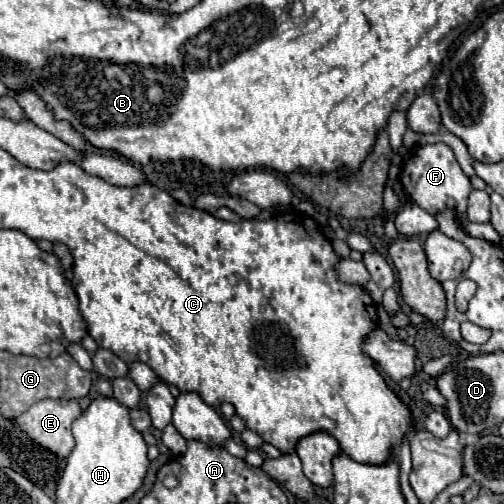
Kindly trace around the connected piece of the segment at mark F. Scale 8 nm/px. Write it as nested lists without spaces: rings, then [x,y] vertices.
[[[435,143],[435,145],[423,145],[423,147],[411,151],[403,163],[399,181],[403,185],[407,199],[417,203],[427,213],[437,215],[441,211],[451,209],[457,221],[467,219],[467,197],[473,191],[473,185],[471,185],[469,177],[461,171],[449,145]]]

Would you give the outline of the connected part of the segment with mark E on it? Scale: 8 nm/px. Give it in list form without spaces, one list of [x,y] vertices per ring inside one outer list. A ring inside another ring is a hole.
[[[43,399],[27,413],[17,417],[17,425],[27,437],[45,449],[57,453],[59,457],[69,457],[75,449],[75,437],[71,425],[83,413],[77,401],[67,399]]]

